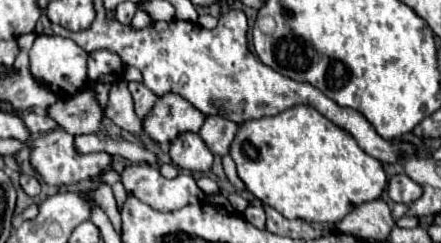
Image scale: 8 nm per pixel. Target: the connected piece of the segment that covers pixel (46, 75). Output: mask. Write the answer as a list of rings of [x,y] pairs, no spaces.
[[[37,35],[29,51],[29,65],[33,79],[61,99],[75,97],[77,93],[81,93],[91,85],[87,77],[87,53],[71,39],[63,39],[55,35]]]

